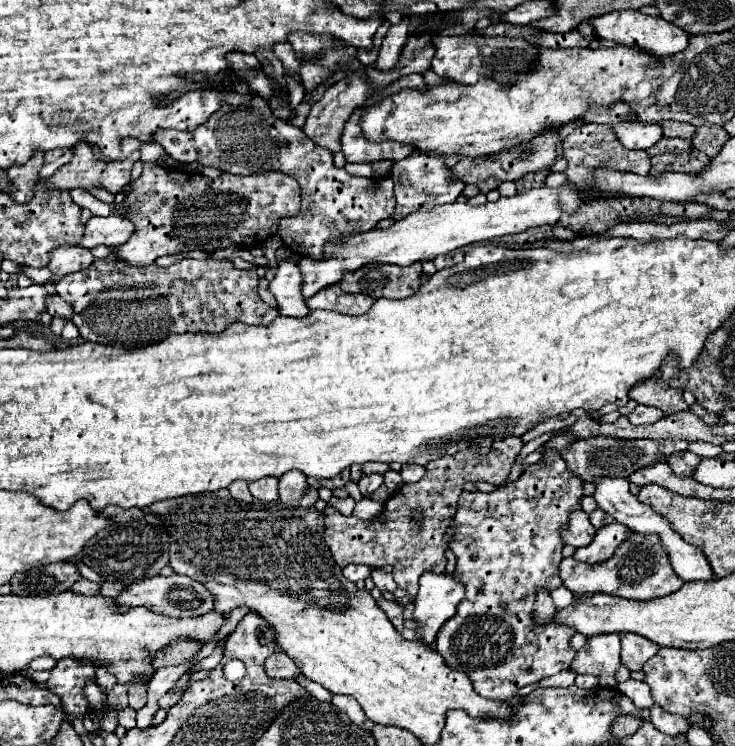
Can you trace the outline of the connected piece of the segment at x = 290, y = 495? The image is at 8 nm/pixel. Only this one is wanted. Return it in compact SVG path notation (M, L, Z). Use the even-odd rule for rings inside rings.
M298 470L280 476L280 502L294 508L310 508L318 500L318 490L308 486L306 476Z

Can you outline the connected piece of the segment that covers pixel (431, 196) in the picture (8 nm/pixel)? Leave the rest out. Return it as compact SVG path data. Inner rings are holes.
M416 150L416 152L410 154L410 158L392 166L390 174L392 174L392 180L394 180L394 194L396 194L396 210L394 210L396 222L406 218L412 212L428 210L428 208L434 208L434 206L454 202L462 194L466 184L452 176L452 170L444 164L444 160L446 158L442 154Z

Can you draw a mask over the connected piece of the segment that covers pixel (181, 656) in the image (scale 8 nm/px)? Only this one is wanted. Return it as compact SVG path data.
M178 642L176 646L172 646L172 650L164 650L164 654L160 654L160 658L156 658L156 668L182 664L188 658L192 658L200 648L202 646L196 646L194 642Z

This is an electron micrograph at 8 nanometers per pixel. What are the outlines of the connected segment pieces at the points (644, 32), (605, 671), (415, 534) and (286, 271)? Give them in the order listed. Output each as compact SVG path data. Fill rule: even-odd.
M620 10L620 12L602 14L592 20L592 26L600 38L638 48L638 50L650 54L652 58L656 58L656 62L662 62L664 58L670 58L672 54L682 52L688 46L688 38L690 38L678 26L672 26L670 22L664 22L662 18L656 18L656 16L646 16L638 10Z
M602 634L588 638L586 646L578 650L572 662L576 674L592 674L599 680L602 688L616 688L616 670L622 666L620 660L620 636Z
M504 438L498 442L492 442L490 452L488 454L480 454L480 448L470 446L462 452L456 452L454 456L444 456L438 458L434 462L426 464L426 474L422 476L422 480L414 482L414 484L404 484L398 492L394 492L390 496L390 500L384 504L384 510L374 516L372 520L360 520L354 516L342 516L338 510L334 510L332 506L324 508L326 514L326 530L324 530L324 542L330 548L336 564L340 568L348 566L348 564L366 564L370 568L380 568L390 564L394 568L394 580L400 588L404 588L408 592L410 598L416 596L418 592L418 578L432 570L432 572L444 572L446 568L446 556L444 550L448 548L444 542L444 534L448 534L448 518L452 518L452 512L456 512L456 502L458 496L462 492L462 484L466 480L484 480L490 484L502 484L512 468L512 462L516 460L518 452L522 450L524 442L522 438Z
M292 256L288 260L282 260L274 280L268 284L268 290L274 294L278 302L278 312L282 316L302 318L310 312L304 298L300 296L300 282L302 274L296 260Z

